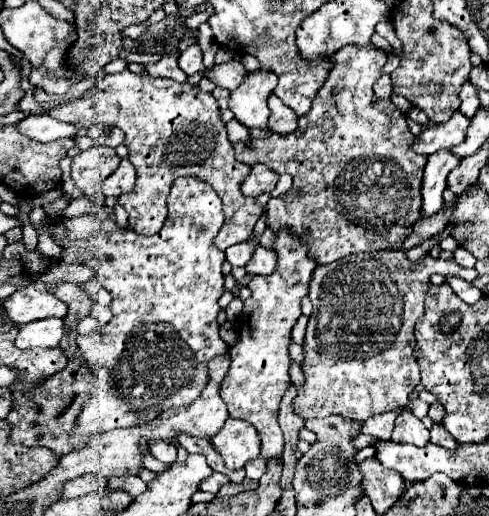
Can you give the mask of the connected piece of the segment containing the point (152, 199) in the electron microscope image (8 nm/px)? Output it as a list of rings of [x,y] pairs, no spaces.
[[[124,70],[120,74],[104,76],[92,96],[74,100],[48,112],[60,122],[90,128],[92,124],[118,126],[126,134],[126,146],[130,150],[128,160],[138,172],[136,188],[118,198],[126,208],[132,230],[152,236],[160,232],[168,216],[168,194],[172,182],[180,176],[196,176],[208,182],[224,204],[224,226],[216,236],[216,246],[226,250],[228,246],[248,242],[252,238],[254,224],[264,214],[264,208],[256,198],[242,196],[242,182],[250,174],[250,166],[234,158],[234,148],[228,142],[226,126],[220,118],[220,108],[210,92],[200,90],[188,82],[180,84],[170,78],[154,78],[148,74],[134,74]]]

